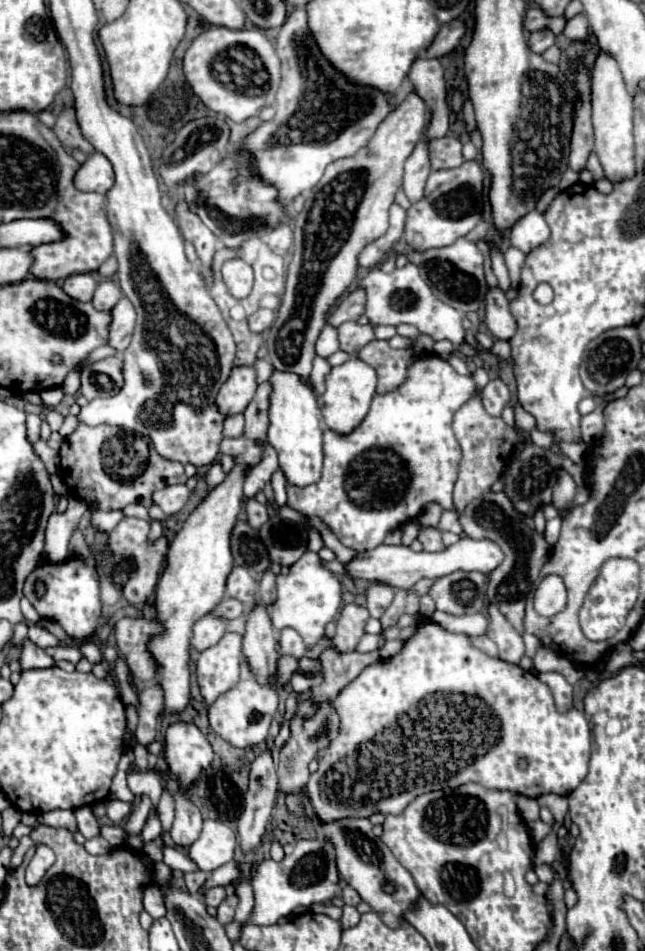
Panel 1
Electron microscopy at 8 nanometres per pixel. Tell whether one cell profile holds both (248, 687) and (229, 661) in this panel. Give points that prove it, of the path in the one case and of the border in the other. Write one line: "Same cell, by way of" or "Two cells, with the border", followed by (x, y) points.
Two cells, with the border (209, 707), (214, 704), (214, 701), (222, 693), (226, 693), (226, 691), (229, 691), (239, 683), (241, 662), (244, 659)

